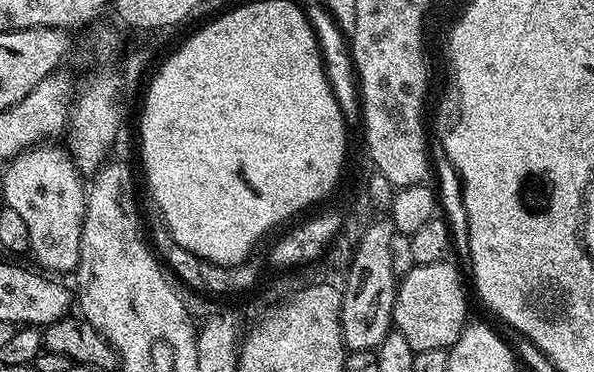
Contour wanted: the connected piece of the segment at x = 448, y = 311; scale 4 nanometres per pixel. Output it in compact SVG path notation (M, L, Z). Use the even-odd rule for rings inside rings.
M442 260L435 264L414 264L396 283L392 325L396 333L402 334L416 352L423 348L448 350L467 325L465 319L465 286L461 274Z

